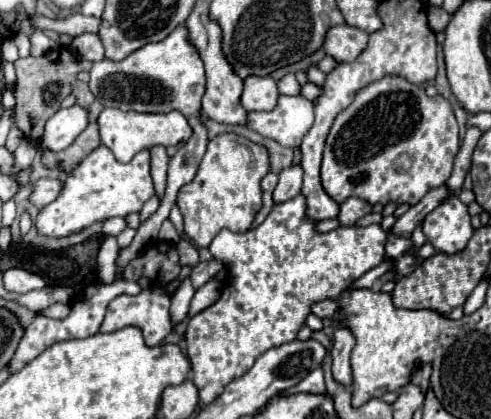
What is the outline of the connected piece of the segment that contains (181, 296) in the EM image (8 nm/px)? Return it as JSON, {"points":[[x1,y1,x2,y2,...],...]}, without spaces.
{"points":[[186,277,182,281,182,285,178,287,178,291,172,295,172,307,170,307,170,313,172,313,172,323,178,323,186,317,186,313,189,311,190,299,194,295,194,287,190,283,190,279]]}

